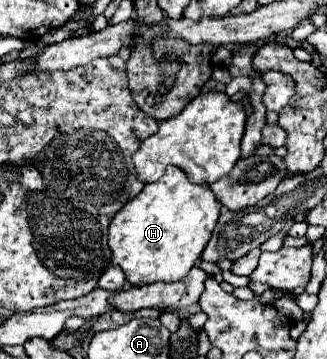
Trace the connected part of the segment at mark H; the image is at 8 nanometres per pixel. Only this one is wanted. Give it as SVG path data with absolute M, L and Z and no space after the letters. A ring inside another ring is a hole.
M168 166L158 182L146 184L144 190L112 218L108 232L112 264L120 266L134 286L184 278L208 244L220 208L220 202L216 202L206 182L188 182L188 176L180 168Z

